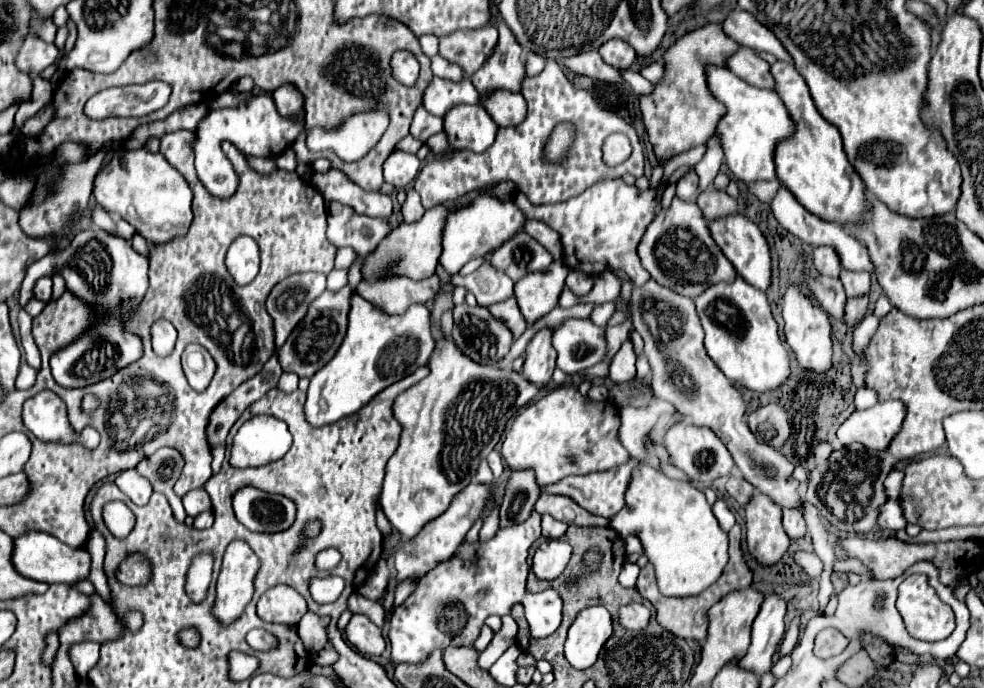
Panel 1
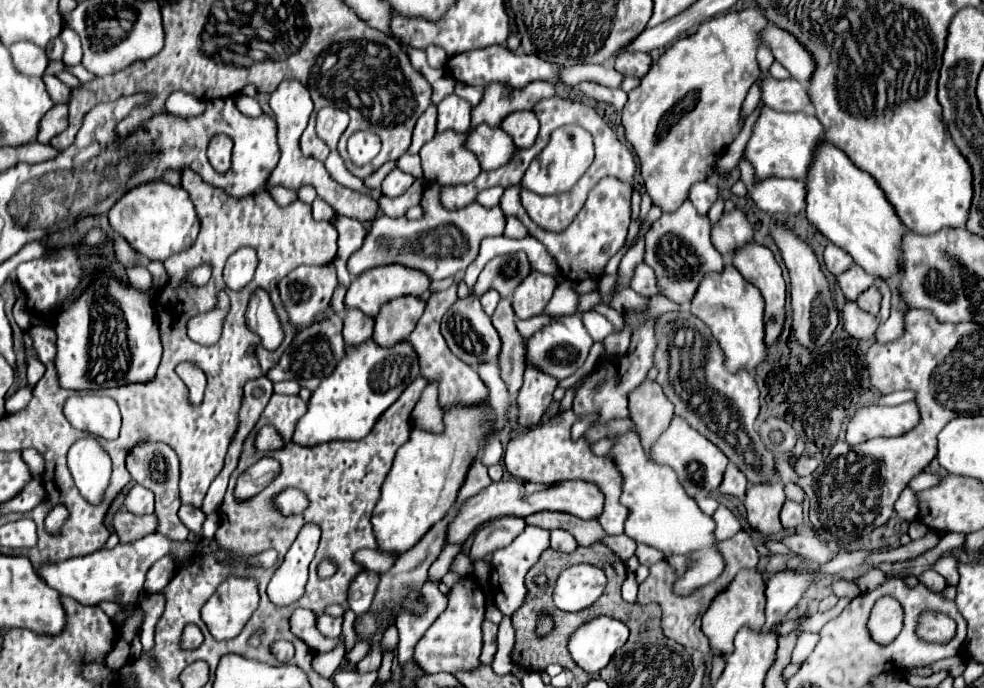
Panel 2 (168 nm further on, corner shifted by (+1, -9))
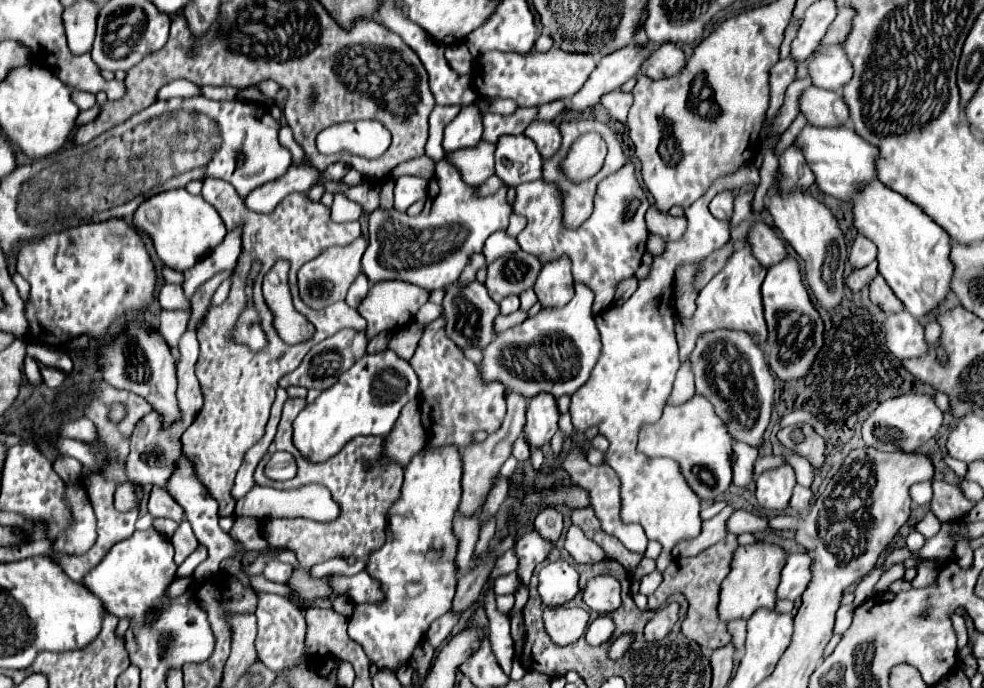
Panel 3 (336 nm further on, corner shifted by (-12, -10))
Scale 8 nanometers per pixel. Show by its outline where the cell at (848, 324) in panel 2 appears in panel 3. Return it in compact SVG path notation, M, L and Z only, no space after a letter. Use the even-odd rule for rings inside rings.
M905 310L887 316L885 336L887 336L887 348L901 360L921 358L929 354L929 344L923 336L923 324L919 324Z

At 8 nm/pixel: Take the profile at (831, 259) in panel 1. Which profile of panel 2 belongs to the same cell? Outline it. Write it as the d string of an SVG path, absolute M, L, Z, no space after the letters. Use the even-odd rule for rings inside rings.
M828 243L826 249L824 249L824 263L826 263L826 269L832 275L840 275L840 273L844 273L854 263L854 259L848 257L846 251L836 247L834 243Z

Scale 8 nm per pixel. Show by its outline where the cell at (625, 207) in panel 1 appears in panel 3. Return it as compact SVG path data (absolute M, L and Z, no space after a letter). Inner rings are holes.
M627 162L623 168L609 174L597 184L595 210L579 228L565 228L563 224L562 194L557 184L537 180L533 184L521 184L521 188L517 188L513 212L523 214L525 210L523 216L527 218L527 226L515 240L521 246L521 250L537 256L541 264L549 262L549 258L557 260L563 254L567 254L573 262L575 280L593 290L595 294L593 312L599 314L601 310L613 304L617 284L625 278L631 278L635 270L641 266L641 258L647 250L645 242L649 236L645 226L647 208L649 208L647 196L635 178L631 162Z

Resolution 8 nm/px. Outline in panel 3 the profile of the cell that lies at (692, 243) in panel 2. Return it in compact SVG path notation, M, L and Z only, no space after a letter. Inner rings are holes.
M649 206L647 228L651 234L669 242L669 240L679 240L683 236L683 232L687 228L687 220L671 216L671 214L663 214L655 206Z

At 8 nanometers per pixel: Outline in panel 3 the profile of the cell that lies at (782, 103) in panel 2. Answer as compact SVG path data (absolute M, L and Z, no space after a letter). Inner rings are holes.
M809 86L801 96L799 108L813 126L835 128L849 124L849 108L841 92Z

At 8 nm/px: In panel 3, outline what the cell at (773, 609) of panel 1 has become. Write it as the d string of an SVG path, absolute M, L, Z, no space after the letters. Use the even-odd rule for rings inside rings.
M793 552L787 558L787 564L781 572L781 582L777 586L777 598L797 600L801 598L805 584L809 584L811 576L811 558L809 554Z

